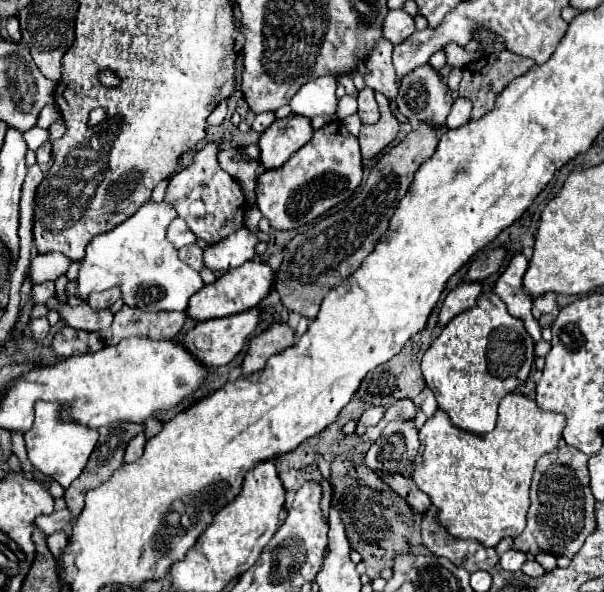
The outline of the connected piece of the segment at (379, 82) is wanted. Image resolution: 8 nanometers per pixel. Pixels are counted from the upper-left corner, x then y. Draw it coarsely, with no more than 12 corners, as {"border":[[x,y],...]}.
{"border":[[376,43],[366,59],[366,87],[386,99],[398,93],[392,45]]}

